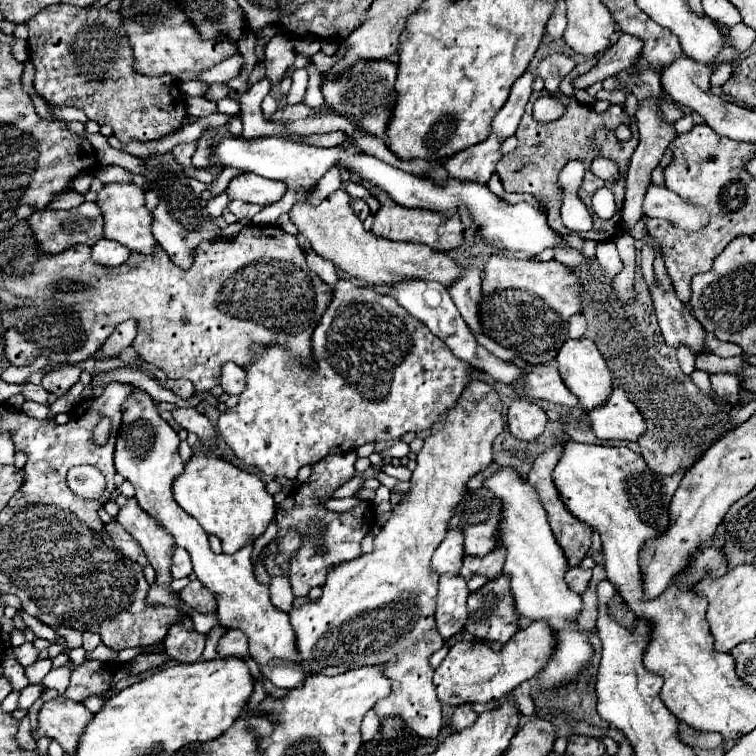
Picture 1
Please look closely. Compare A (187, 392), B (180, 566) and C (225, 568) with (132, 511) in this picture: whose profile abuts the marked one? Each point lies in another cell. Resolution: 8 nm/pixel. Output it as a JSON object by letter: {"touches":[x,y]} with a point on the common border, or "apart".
{"A":"apart","B":{"touches":[170,563]},"C":{"touches":[156,520]}}

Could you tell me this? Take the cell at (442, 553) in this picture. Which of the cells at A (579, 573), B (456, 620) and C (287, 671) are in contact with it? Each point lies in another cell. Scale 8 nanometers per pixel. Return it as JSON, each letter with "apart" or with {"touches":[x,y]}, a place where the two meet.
{"A":"apart","B":{"touches":[450,574]},"C":{"touches":[433,554]}}

